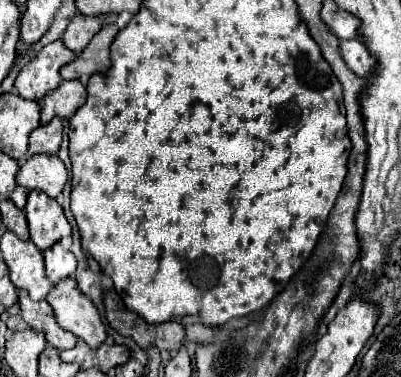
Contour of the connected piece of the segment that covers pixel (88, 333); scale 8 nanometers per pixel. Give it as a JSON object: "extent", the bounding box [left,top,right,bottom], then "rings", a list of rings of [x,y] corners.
{"extent":[47,277,107,349],"rings":[[[67,277],[53,287],[47,295],[47,303],[53,307],[57,323],[65,331],[71,331],[75,337],[83,339],[91,349],[105,341],[107,331],[99,309],[87,295],[81,293],[73,277]]]}

